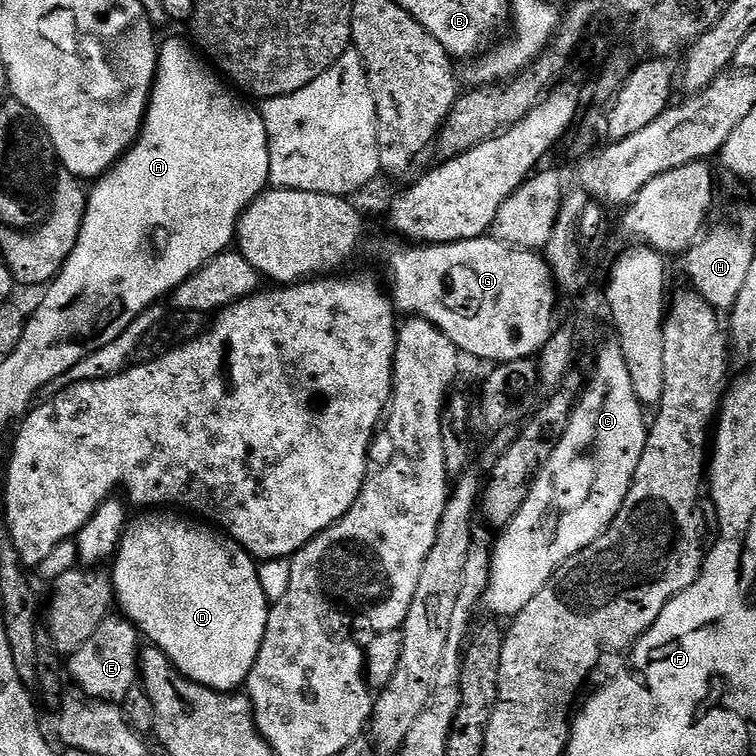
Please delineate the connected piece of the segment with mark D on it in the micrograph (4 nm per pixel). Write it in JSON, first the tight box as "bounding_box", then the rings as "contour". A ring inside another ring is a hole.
{"bounding_box":[110,510,270,693],"contour":[[[156,510],[151,514],[140,514],[137,520],[135,517],[128,527],[125,528],[124,536],[120,540],[120,548],[116,551],[114,563],[111,565],[113,568],[110,568],[110,579],[114,589],[115,603],[118,605],[119,611],[136,625],[137,629],[142,633],[143,639],[149,645],[161,648],[170,658],[170,662],[187,680],[193,680],[196,684],[212,688],[215,692],[235,693],[245,687],[250,670],[258,658],[258,650],[262,646],[262,638],[266,634],[270,602],[262,590],[260,569],[252,555],[237,540],[233,540],[231,536],[223,531],[217,530],[207,523],[197,522],[187,515],[184,515],[185,517],[171,516],[168,512],[171,511]]]}

